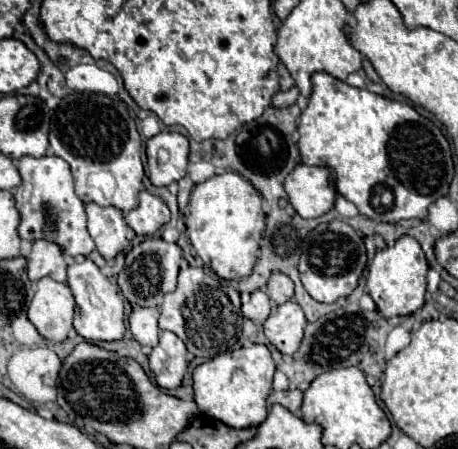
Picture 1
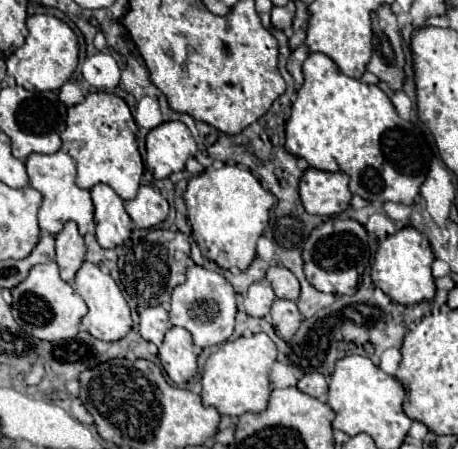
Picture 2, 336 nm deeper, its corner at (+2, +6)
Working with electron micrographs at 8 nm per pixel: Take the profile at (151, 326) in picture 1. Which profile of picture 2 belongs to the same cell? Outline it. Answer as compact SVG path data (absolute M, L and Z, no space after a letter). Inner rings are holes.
M162 306L144 308L140 312L140 334L142 334L144 340L160 346L168 328L170 328L168 312Z

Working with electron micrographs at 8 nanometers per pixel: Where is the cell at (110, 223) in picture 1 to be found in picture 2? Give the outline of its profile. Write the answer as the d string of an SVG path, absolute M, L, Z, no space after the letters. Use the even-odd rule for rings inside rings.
M96 184L92 190L96 206L96 238L102 248L116 248L130 238L132 218L124 210L124 200L108 186Z

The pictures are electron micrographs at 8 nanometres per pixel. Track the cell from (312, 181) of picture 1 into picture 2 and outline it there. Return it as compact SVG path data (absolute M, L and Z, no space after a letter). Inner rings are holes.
M308 168L300 180L300 198L310 214L318 216L338 216L350 206L352 192L348 190L348 176L344 172L324 172L316 168Z

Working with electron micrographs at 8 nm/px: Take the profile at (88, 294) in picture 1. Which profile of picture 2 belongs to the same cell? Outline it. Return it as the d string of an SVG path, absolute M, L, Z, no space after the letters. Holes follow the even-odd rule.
M84 262L74 278L74 290L84 298L88 306L88 314L82 318L82 324L94 338L104 340L104 342L116 342L116 340L122 340L130 332L132 328L130 308L126 304L123 290L114 282L110 274L102 272L92 262Z

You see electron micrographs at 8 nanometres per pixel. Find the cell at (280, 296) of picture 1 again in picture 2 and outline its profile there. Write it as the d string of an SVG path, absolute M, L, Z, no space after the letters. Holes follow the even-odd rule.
M270 266L266 272L266 280L272 284L274 294L286 300L298 300L300 284L298 278L284 266Z

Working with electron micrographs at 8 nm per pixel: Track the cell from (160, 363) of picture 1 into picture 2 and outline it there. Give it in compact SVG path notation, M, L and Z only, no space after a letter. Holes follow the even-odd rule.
M174 326L168 330L168 334L160 346L158 358L160 358L166 374L170 376L170 380L176 384L188 382L198 372L192 336L190 336L190 332L186 332L186 328Z

